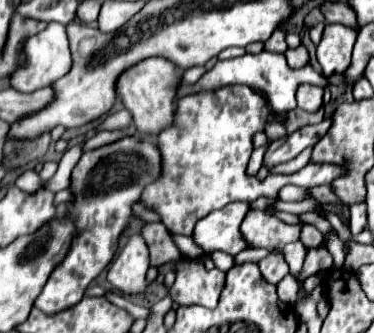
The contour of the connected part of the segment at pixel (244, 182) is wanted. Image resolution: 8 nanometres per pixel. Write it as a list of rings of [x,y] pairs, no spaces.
[[[229,85],[181,97],[175,117],[175,127],[165,129],[157,137],[163,157],[163,177],[143,193],[145,205],[153,205],[171,233],[191,235],[201,217],[235,201],[253,203],[260,196],[277,197],[279,190],[288,184],[299,187],[331,185],[345,175],[345,167],[341,165],[309,163],[297,173],[274,174],[267,176],[264,182],[247,177],[245,169],[253,153],[253,135],[263,133],[267,123],[283,125],[287,119],[287,113],[271,111],[269,101],[251,87]]]

